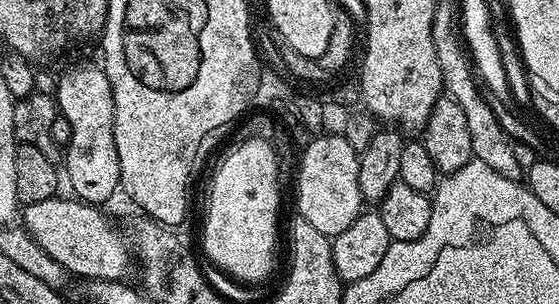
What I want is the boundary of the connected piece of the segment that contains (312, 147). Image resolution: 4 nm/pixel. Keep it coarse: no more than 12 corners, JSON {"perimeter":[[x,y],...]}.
{"perimeter":[[344,134],[300,152],[297,211],[338,235],[363,213]]}

